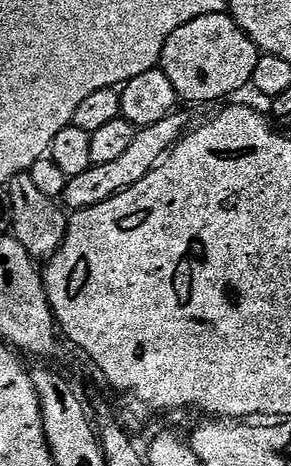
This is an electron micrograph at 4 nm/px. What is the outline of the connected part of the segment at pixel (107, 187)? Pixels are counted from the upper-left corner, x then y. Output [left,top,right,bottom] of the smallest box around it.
[63,110,187,212]

